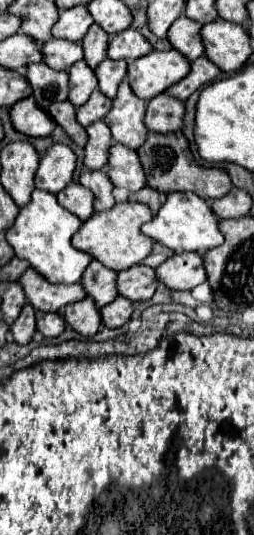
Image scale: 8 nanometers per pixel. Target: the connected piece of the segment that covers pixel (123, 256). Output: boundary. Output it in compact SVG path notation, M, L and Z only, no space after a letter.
M125 201L125 203L117 203L115 207L95 213L91 215L91 219L87 219L81 229L73 235L73 245L85 253L91 253L97 261L105 263L107 267L111 267L113 271L123 271L129 269L137 263L141 263L153 249L153 241L143 235L141 225L153 219L153 211L149 209L149 205L139 203L139 201Z

